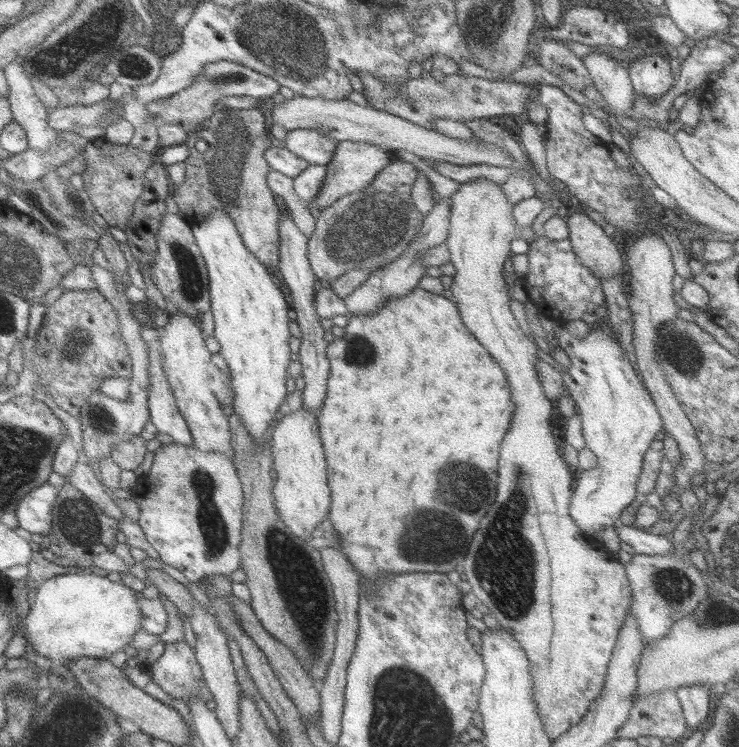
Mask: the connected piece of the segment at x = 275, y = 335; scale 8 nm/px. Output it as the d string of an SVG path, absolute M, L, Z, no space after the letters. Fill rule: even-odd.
M212 209L212 213L202 219L200 223L192 223L194 242L199 249L208 271L210 308L214 321L213 336L220 343L218 353L222 355L228 369L230 369L230 390L233 392L232 408L240 417L248 433L254 437L256 443L266 441L266 431L270 429L270 422L276 419L276 413L282 405L286 405L286 380L289 377L286 369L289 368L290 358L289 340L291 337L288 323L288 302L284 292L278 287L279 282L269 269L250 253L240 238L240 233L222 209Z

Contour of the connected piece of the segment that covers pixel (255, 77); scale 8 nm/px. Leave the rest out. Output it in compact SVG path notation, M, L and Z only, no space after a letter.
M228 61L210 62L202 67L202 73L190 86L166 97L162 101L146 103L147 114L156 126L177 125L186 132L192 132L205 125L214 114L213 106L228 96L244 96L255 99L272 97L280 90L278 82L270 76L264 76L256 70L250 70L241 64Z

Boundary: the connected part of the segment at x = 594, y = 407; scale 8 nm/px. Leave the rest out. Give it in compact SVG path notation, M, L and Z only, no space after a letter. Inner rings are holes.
M606 321L593 325L582 340L564 328L555 336L570 358L570 367L561 369L563 384L578 407L586 447L597 458L590 470L580 470L570 499L570 518L582 532L597 537L608 526L619 523L624 508L635 500L644 455L652 441L662 435L663 422L651 394L632 370Z

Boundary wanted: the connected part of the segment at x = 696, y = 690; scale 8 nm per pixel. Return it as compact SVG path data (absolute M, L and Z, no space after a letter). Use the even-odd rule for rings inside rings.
M690 686L677 689L676 696L678 696L690 731L702 724L706 716L708 716L708 712L710 712L710 691L714 690L704 686Z

